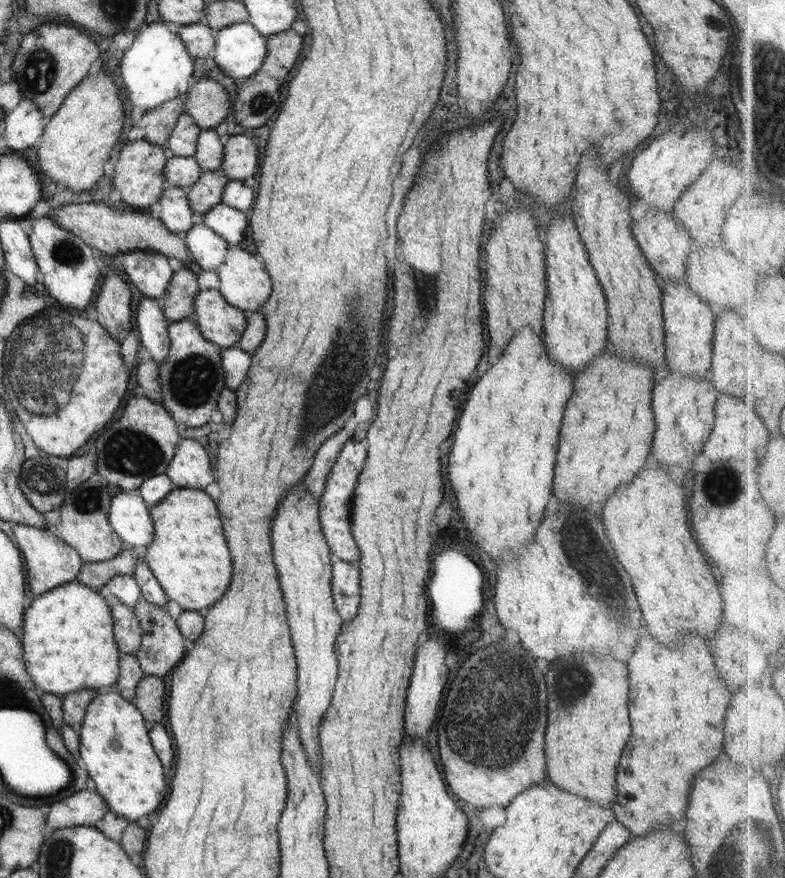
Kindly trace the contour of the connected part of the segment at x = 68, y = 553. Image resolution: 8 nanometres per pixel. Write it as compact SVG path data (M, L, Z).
M13 523L12 532L26 562L26 580L35 595L44 594L48 590L54 590L58 586L76 580L84 563L77 550L60 540L53 532L40 527Z

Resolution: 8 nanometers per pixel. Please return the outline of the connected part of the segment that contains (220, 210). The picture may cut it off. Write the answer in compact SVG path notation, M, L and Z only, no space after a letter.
M224 203L217 204L206 211L202 215L202 224L210 226L229 245L242 242L249 227L246 212L236 210Z

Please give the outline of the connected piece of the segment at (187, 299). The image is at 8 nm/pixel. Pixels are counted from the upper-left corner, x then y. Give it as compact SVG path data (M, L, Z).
M185 266L173 274L167 292L157 302L167 319L180 321L194 314L194 296L198 292L197 275Z

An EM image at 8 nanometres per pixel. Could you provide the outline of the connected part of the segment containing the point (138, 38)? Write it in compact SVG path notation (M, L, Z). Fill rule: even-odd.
M164 21L152 22L141 26L135 32L132 46L124 53L122 58L122 82L126 94L130 98L132 108L142 108L144 112L162 106L168 100L174 100L186 94L190 86L190 78L194 72L195 59L186 50L182 38L174 34L164 24Z

